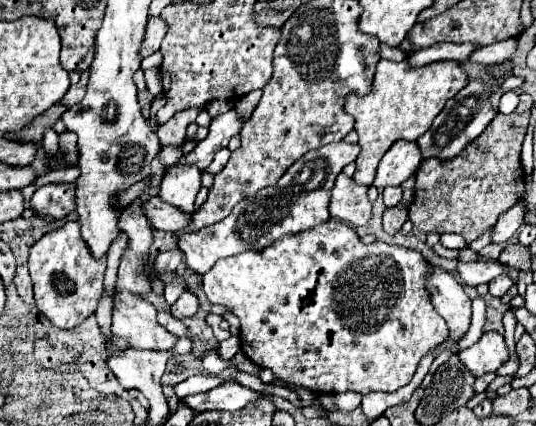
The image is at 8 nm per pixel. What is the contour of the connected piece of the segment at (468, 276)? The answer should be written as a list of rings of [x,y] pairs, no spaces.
[[[457,261],[457,275],[463,283],[475,287],[479,283],[489,283],[497,275],[503,273],[503,265],[497,261],[473,261],[473,263],[463,263]]]

